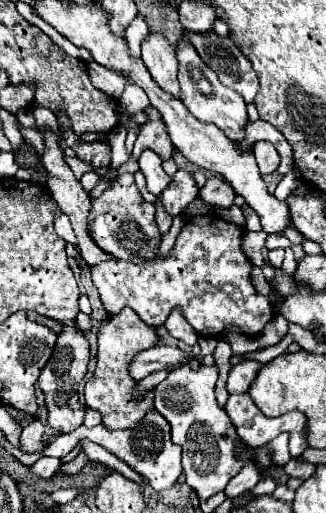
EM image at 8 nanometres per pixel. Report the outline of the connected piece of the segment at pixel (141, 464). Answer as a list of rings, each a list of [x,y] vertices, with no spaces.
[[[149,410],[141,422],[137,422],[133,428],[127,428],[127,430],[107,430],[103,424],[95,426],[95,428],[85,428],[81,424],[73,432],[67,432],[67,434],[59,436],[55,442],[47,444],[45,454],[63,458],[79,444],[79,440],[91,440],[91,442],[107,448],[117,458],[127,462],[135,472],[139,472],[157,492],[171,488],[181,474],[181,450],[179,450],[179,446],[175,446],[171,442],[169,422],[157,410]]]

